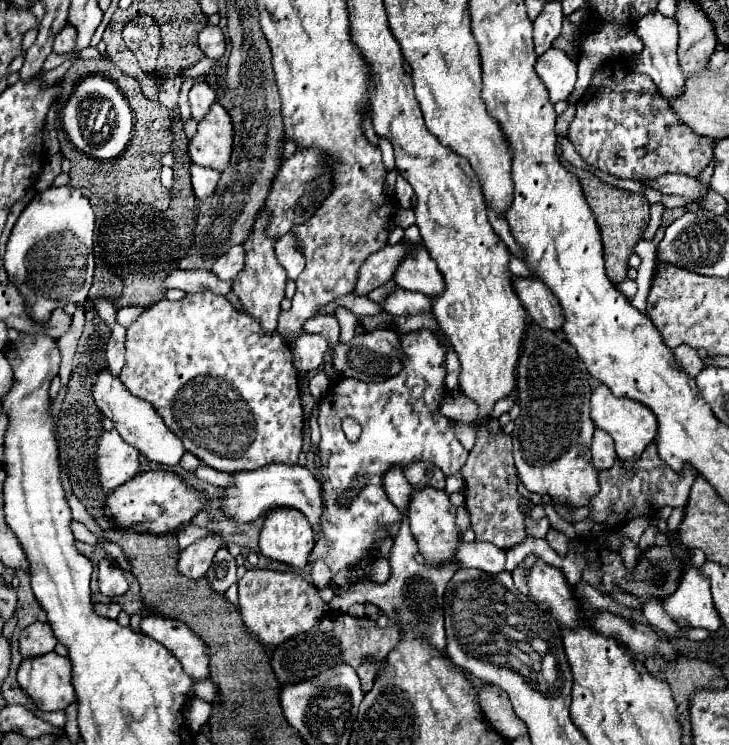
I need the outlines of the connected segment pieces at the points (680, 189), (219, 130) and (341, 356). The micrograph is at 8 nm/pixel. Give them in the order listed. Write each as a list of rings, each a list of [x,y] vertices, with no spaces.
[[[684,174],[658,176],[656,180],[648,180],[644,186],[660,190],[662,194],[686,196],[688,202],[698,202],[698,196],[706,194],[706,188],[696,178],[690,178],[690,176],[684,176]]]
[[[214,102],[208,116],[198,122],[194,138],[188,142],[188,156],[194,164],[224,170],[230,164],[232,136],[234,132],[228,112]]]
[[[374,330],[354,336],[350,342],[338,342],[332,350],[332,368],[342,376],[350,376],[362,382],[382,382],[388,376],[394,376],[402,368],[402,350],[396,332],[392,330]]]

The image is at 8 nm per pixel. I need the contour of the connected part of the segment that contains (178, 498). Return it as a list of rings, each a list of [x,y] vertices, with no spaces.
[[[164,470],[156,472],[140,472],[132,480],[124,482],[120,488],[114,488],[106,496],[106,516],[112,518],[118,528],[134,530],[134,532],[154,532],[154,534],[168,534],[192,520],[208,502],[204,500],[202,492],[192,490],[186,482]]]

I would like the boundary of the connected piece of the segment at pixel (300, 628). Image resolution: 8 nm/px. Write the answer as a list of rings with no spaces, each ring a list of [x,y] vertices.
[[[246,570],[238,580],[238,594],[244,626],[248,626],[248,632],[268,650],[276,650],[284,640],[312,630],[314,624],[330,612],[330,606],[320,600],[314,586],[294,572]]]

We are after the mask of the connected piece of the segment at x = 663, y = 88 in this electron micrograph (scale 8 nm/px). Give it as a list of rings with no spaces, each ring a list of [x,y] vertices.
[[[650,12],[642,20],[636,22],[636,36],[644,42],[644,50],[638,56],[630,58],[630,70],[638,72],[638,74],[648,74],[654,80],[656,90],[662,98],[666,98],[666,100],[680,98],[686,88],[686,78],[680,72],[680,64],[676,58],[676,44],[678,44],[676,20],[666,18],[660,12]]]

